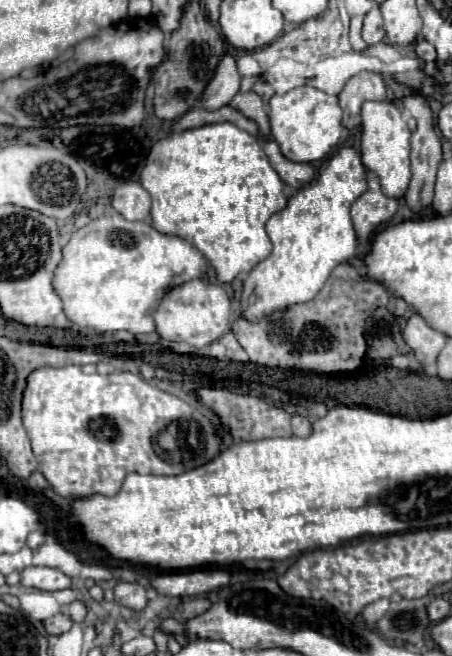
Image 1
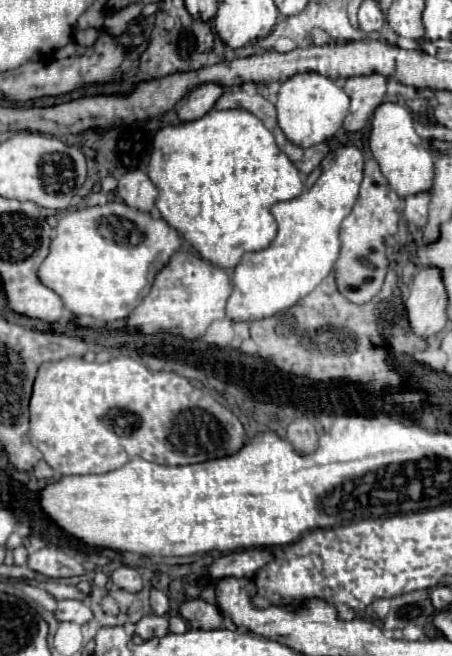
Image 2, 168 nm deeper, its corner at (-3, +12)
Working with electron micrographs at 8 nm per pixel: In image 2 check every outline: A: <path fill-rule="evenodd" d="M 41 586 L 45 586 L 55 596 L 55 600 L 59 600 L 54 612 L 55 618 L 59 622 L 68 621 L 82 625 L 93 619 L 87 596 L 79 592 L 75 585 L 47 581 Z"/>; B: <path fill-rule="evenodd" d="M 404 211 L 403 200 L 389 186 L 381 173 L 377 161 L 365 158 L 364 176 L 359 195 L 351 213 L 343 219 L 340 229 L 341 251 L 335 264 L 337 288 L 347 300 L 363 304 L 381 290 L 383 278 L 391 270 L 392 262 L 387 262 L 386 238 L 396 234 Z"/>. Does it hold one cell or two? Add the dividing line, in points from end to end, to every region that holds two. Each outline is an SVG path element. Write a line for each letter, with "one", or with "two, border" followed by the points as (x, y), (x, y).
A: two, border (59, 600), (63, 598), (86, 600)
B: one

